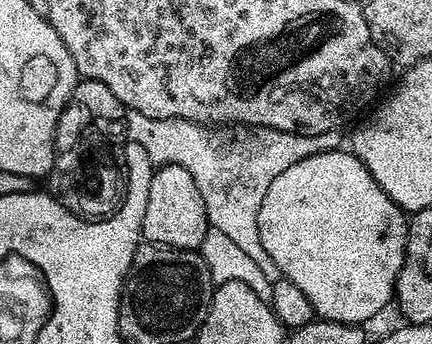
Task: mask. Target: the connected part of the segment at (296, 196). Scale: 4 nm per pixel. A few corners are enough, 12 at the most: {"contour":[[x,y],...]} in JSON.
{"contour":[[349,150],[283,170],[259,242],[320,319],[395,296],[409,222]]}

